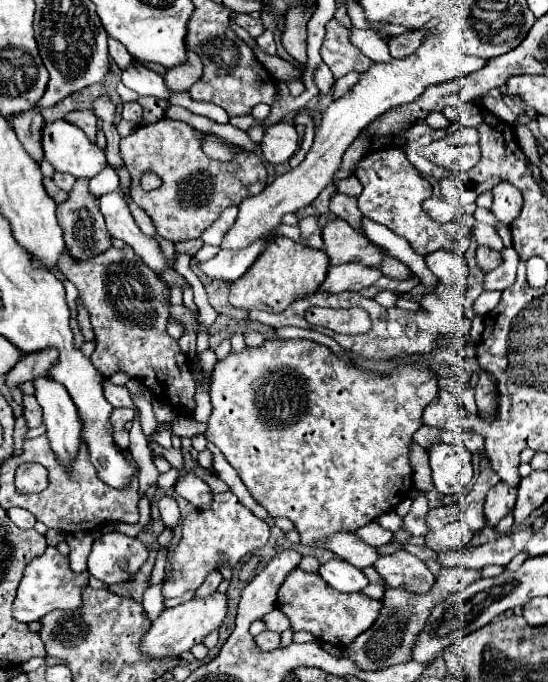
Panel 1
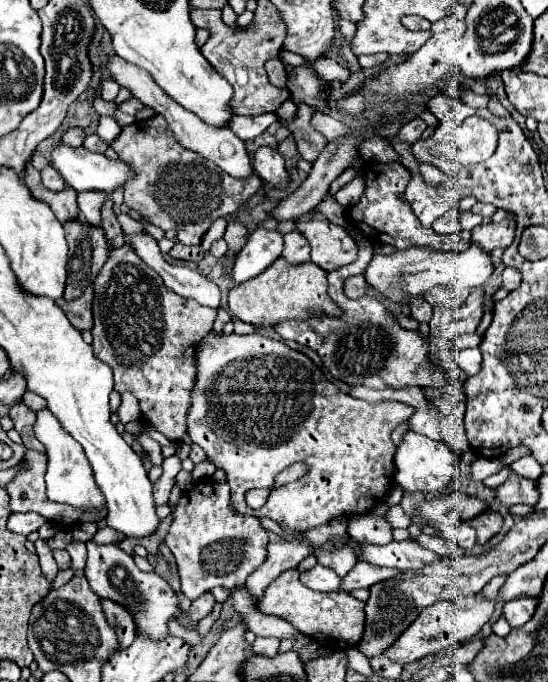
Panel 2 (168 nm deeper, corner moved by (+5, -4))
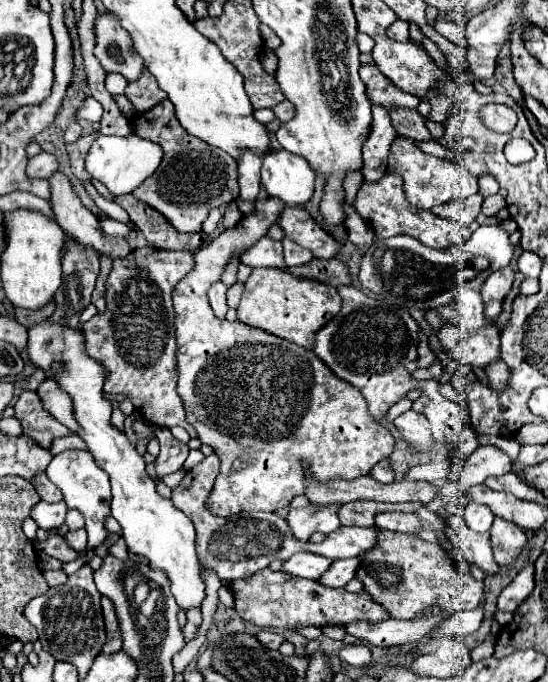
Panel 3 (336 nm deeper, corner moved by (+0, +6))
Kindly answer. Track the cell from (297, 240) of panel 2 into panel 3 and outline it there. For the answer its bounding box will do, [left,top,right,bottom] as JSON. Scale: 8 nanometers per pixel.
[282,237,314,267]

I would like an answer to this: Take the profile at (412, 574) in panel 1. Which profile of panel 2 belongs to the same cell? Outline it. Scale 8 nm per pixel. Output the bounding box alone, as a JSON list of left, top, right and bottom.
[343,561,403,591]

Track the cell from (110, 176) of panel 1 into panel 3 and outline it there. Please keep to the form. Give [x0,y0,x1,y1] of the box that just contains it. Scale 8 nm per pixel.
[100,219,130,239]

